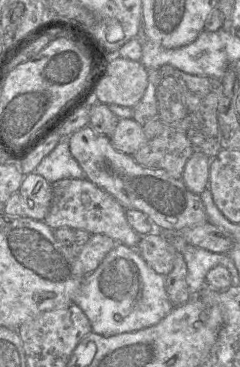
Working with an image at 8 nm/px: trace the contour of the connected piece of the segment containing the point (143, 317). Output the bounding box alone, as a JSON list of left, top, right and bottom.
[75,243,174,336]

